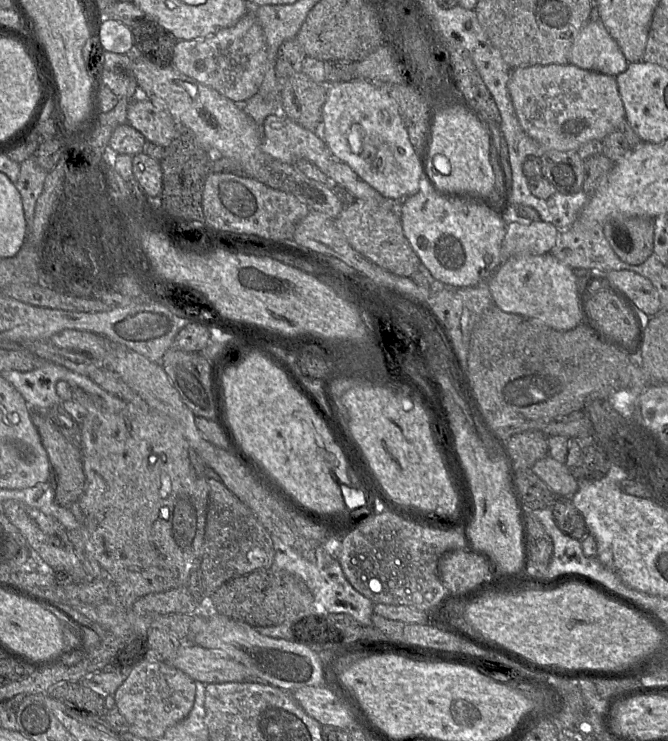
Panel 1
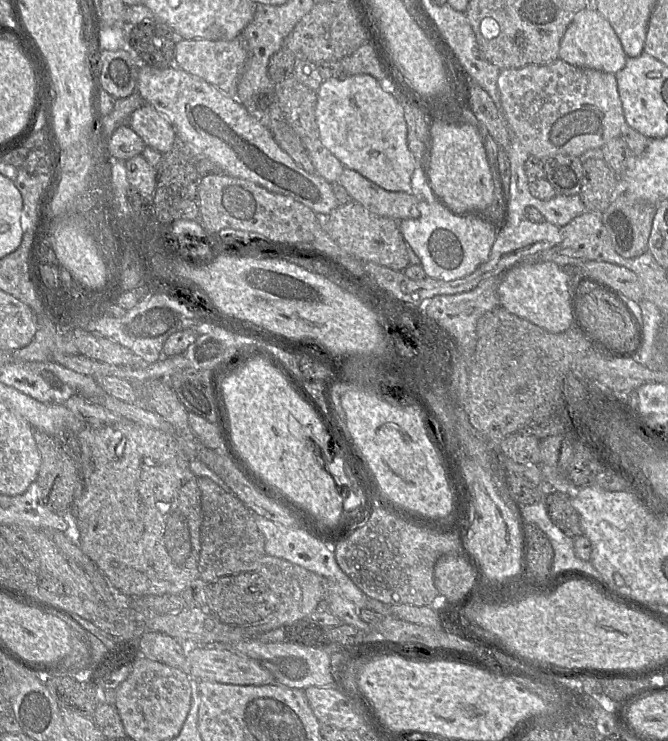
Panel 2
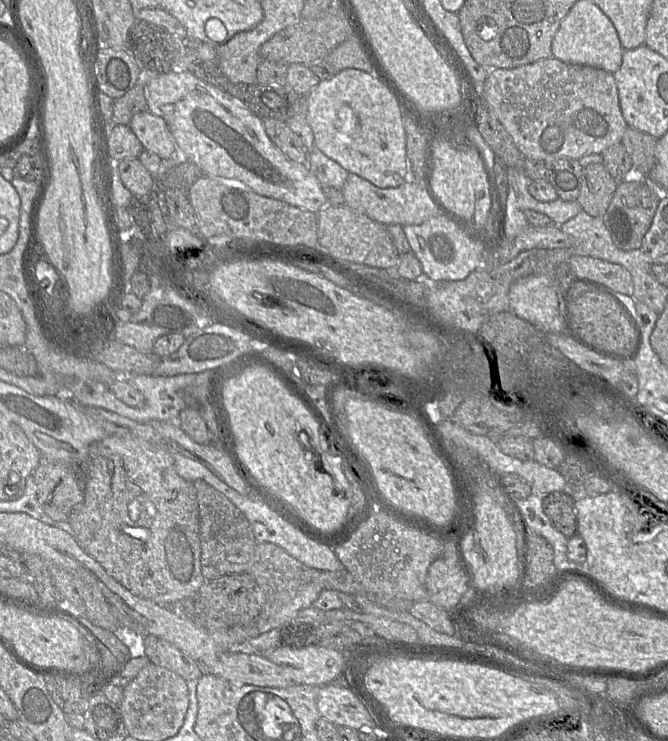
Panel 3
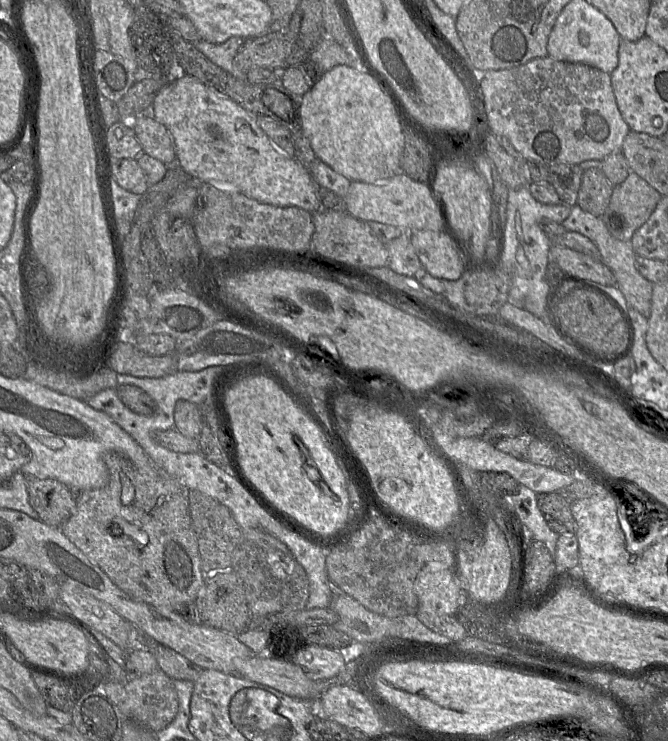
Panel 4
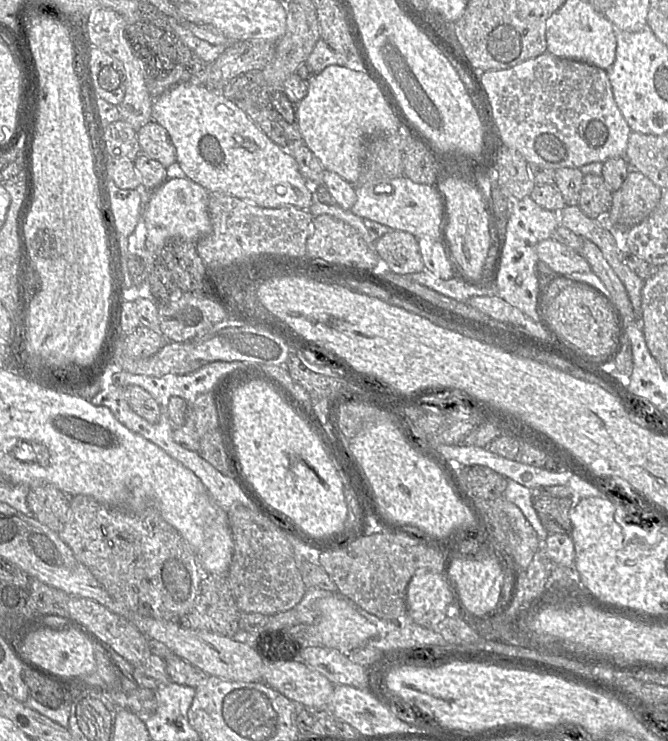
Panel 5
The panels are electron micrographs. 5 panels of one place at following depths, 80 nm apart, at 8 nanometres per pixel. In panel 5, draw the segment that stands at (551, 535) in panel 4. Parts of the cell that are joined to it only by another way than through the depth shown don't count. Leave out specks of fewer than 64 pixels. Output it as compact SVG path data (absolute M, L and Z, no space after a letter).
M508 479L504 497L515 504L531 524L542 544L546 541L549 532L543 527L536 510L533 507L533 491L512 479Z

